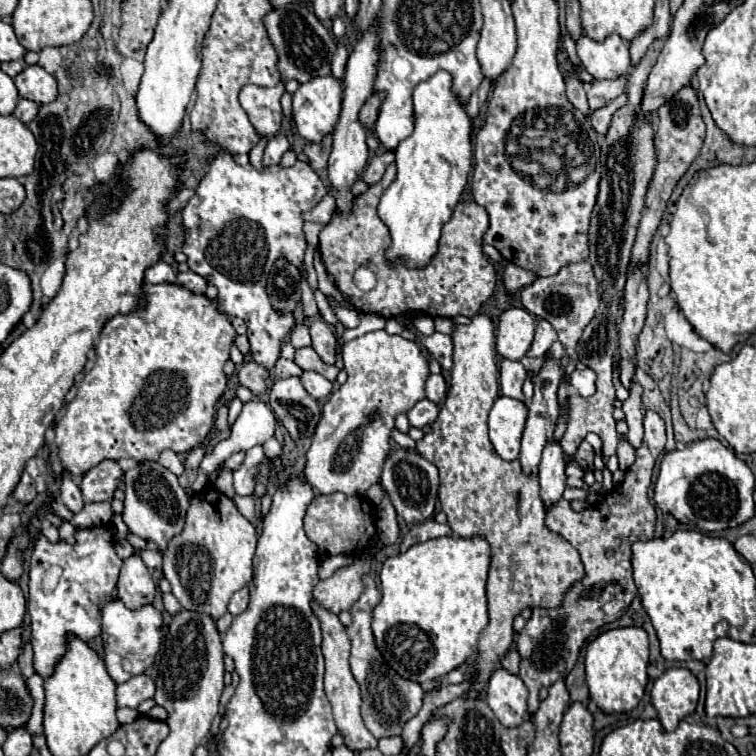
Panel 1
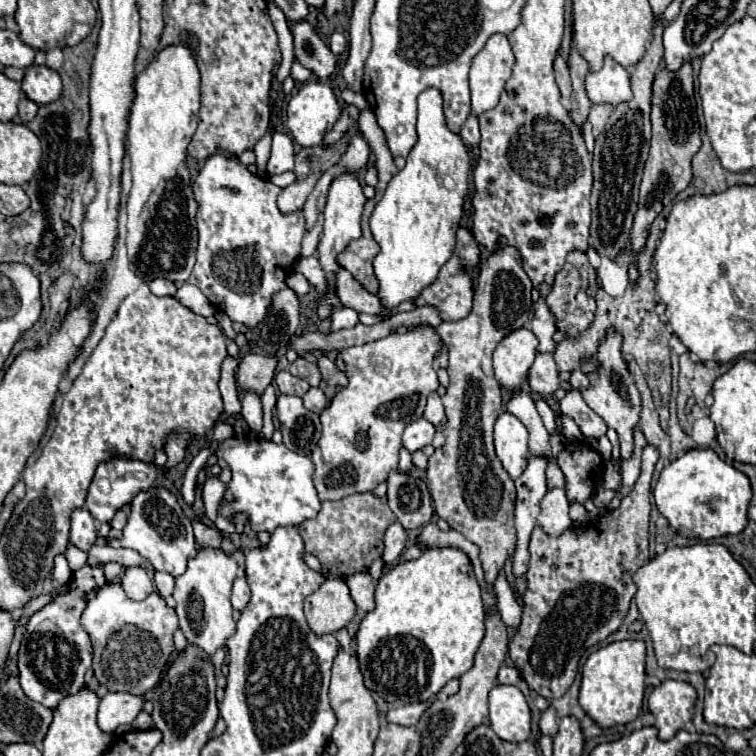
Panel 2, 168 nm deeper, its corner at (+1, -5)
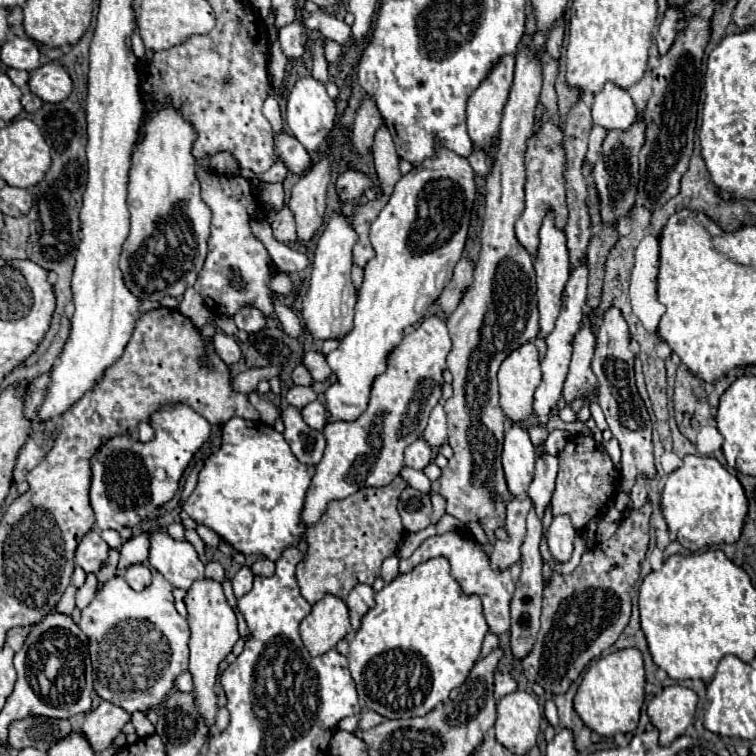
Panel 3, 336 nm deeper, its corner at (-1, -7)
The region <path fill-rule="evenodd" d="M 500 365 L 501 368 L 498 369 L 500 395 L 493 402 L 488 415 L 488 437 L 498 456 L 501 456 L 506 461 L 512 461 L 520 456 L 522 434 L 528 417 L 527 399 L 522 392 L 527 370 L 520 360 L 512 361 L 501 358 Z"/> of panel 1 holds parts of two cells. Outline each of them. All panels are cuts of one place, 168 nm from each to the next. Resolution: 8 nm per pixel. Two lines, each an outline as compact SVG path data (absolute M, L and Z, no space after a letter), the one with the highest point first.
M501 358L501 368L498 369L499 388L502 396L514 398L527 402L523 395L522 387L526 380L527 370L521 361L512 361L506 358Z
M502 394L493 402L488 415L488 437L502 459L512 461L520 456L527 417L527 402L514 400Z

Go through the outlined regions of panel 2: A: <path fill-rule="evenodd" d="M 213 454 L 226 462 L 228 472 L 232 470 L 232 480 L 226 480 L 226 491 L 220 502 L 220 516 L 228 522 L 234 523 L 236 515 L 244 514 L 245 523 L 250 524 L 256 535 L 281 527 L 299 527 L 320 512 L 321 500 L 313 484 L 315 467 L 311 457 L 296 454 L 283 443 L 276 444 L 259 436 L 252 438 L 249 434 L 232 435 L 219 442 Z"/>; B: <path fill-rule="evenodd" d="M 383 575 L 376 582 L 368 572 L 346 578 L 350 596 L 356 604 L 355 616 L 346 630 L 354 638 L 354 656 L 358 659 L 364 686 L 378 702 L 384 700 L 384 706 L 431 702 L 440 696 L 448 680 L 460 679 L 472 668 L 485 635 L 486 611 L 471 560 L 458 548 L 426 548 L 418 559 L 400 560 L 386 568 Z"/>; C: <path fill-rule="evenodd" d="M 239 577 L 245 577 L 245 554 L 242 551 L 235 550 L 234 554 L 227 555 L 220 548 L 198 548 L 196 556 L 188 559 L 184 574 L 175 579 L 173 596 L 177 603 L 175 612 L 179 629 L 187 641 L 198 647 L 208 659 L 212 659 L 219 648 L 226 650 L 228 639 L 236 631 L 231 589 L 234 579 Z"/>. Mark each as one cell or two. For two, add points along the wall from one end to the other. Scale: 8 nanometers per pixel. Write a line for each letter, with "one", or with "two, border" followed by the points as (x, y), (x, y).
A: one
B: two, border (376, 582), (374, 585), (374, 607), (361, 620), (354, 637)
C: one

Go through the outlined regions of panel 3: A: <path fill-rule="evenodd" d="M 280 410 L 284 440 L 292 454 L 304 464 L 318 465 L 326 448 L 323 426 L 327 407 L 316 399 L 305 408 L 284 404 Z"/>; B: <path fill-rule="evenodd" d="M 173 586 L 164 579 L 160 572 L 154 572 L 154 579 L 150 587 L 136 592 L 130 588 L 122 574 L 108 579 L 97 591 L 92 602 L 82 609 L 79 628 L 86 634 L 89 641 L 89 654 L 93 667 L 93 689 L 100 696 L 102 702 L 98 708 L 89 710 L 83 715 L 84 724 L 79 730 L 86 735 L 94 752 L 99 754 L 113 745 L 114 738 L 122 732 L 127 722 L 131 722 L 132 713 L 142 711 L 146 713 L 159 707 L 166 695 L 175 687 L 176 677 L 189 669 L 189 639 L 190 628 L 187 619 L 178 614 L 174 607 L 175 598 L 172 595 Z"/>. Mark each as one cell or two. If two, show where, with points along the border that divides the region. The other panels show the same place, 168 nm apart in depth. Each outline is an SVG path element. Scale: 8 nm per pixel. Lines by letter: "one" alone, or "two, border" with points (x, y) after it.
A: two, border (301, 409), (303, 419), (314, 429), (322, 431)
B: two, border (103, 699), (121, 705), (131, 713)

